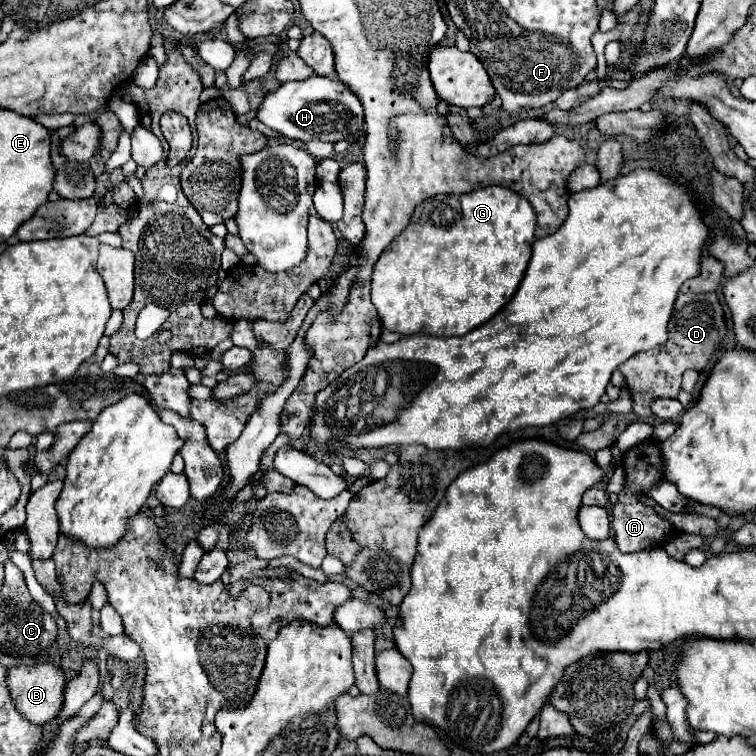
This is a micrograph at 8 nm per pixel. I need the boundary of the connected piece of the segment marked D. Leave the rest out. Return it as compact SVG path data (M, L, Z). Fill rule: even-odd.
M680 293L674 303L668 333L670 333L670 337L664 345L660 345L656 349L642 351L640 355L628 359L626 363L622 363L618 367L626 379L630 393L632 393L634 413L638 417L652 415L650 401L654 397L672 397L674 399L680 391L682 373L686 369L704 371L706 365L710 365L710 361L714 359L718 343L722 343L722 339L726 335L724 311L718 301L718 295L716 293L700 293L700 295Z

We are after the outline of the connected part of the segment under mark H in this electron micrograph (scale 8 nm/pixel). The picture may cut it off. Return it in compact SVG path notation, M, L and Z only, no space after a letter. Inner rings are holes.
M308 77L304 81L282 83L276 91L266 93L256 111L256 119L280 135L296 141L330 141L336 143L364 129L364 111L358 97L342 83L330 77Z

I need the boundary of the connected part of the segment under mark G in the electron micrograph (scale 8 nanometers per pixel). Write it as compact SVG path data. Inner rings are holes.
M500 185L484 187L484 189L478 189L478 191L460 195L460 197L458 195L436 195L436 197L430 197L428 201L420 203L416 207L414 217L412 217L410 225L406 227L406 231L402 231L402 235L392 241L390 249L380 255L380 259L376 261L374 271L372 271L372 303L378 309L384 329L396 331L400 335L428 333L428 335L440 335L440 337L454 337L454 335L464 335L464 333L480 327L488 319L492 319L512 299L512 295L516 293L516 289L524 277L524 271L526 271L526 265L528 265L530 253L532 253L534 227L536 227L536 215L534 215L532 205L528 203L528 199L524 199L522 195L518 195L510 189L504 189Z

